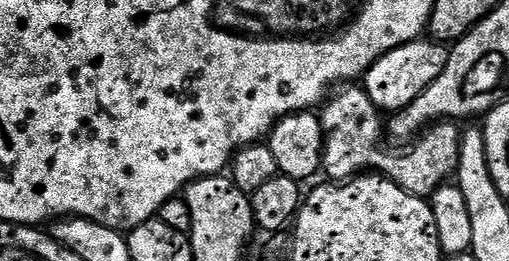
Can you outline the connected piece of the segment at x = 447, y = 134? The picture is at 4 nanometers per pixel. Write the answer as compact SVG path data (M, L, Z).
M347 86L343 90L340 96L332 95L322 105L323 112L318 113L323 131L322 171L327 172L328 181L354 180L356 176L370 170L392 180L409 194L430 198L458 173L461 154L461 128L458 123L436 122L408 147L412 147L408 152L390 152L383 148L384 117L377 111L367 91L362 86Z

